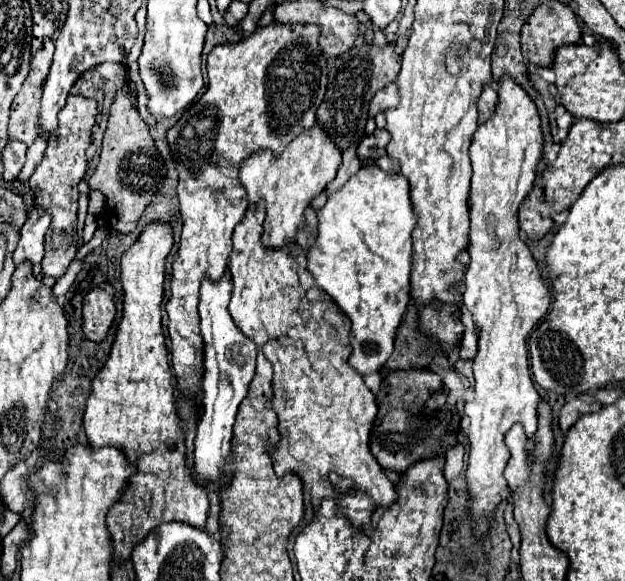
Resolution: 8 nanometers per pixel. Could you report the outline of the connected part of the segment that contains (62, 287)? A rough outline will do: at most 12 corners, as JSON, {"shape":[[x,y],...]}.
{"shape":[[80,260],[70,264],[52,288],[54,296],[64,296],[80,272]]}

